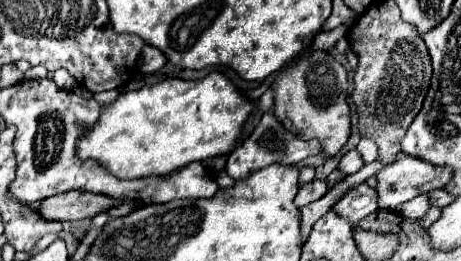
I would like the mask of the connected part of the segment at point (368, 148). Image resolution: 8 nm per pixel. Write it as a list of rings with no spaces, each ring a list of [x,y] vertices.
[[[361,139],[359,151],[361,151],[361,155],[363,155],[365,163],[375,161],[375,159],[377,159],[377,155],[379,155],[379,153],[377,153],[377,145],[375,145],[375,141],[373,141],[373,139],[365,139],[365,145],[363,145],[363,139]]]

